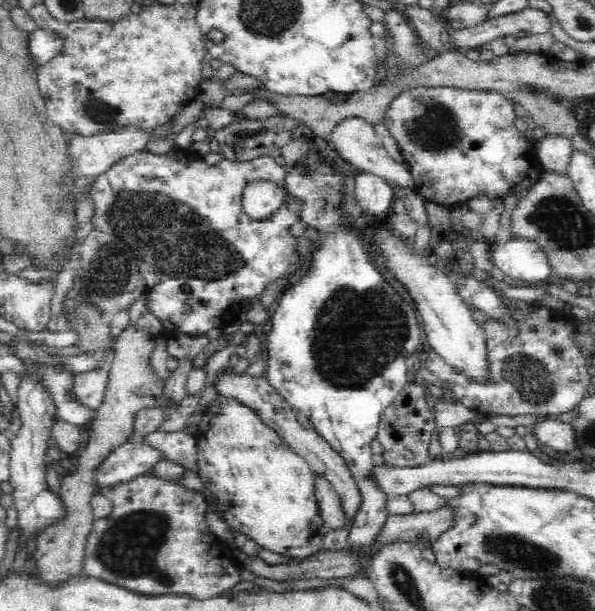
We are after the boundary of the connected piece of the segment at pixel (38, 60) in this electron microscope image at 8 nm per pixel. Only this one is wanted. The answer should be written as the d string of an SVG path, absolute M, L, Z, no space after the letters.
M37 26L28 33L28 47L31 60L40 66L59 56L64 47L64 36L54 30Z

